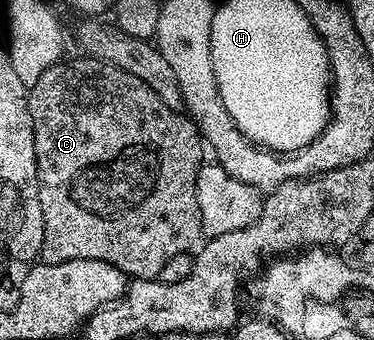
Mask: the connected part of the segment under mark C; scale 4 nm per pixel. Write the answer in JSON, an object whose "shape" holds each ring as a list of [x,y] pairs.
{"shape":[[[81,55],[78,61],[65,59],[52,65],[47,71],[43,71],[43,75],[39,75],[39,79],[31,86],[29,110],[35,135],[39,203],[43,207],[43,231],[45,234],[41,244],[40,260],[44,264],[54,265],[71,259],[99,259],[111,263],[130,278],[151,281],[160,278],[163,263],[167,263],[167,259],[171,259],[171,255],[188,253],[202,240],[199,199],[195,195],[195,183],[203,164],[201,135],[197,132],[197,126],[193,124],[192,117],[167,107],[167,103],[163,103],[163,99],[155,91],[151,91],[151,87],[147,87],[147,83],[143,83],[143,79],[135,79],[135,75],[110,65],[108,61],[88,55]]]}

